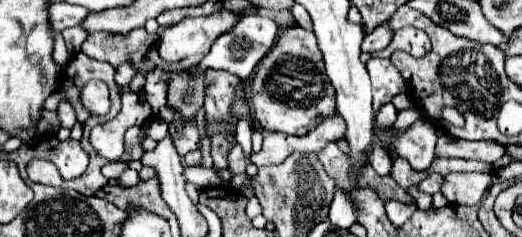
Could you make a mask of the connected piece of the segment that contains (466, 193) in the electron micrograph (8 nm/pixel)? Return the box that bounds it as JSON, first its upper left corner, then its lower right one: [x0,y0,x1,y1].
[441,172,491,206]

